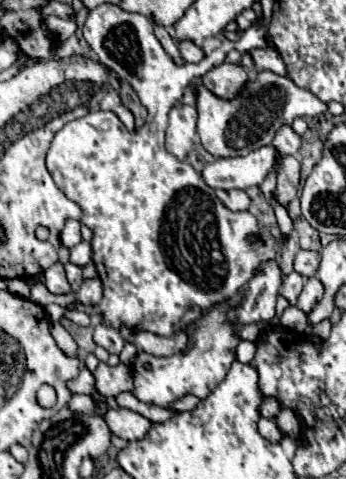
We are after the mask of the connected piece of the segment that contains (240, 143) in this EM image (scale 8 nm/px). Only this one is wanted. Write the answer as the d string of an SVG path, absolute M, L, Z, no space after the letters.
M258 71L254 79L248 81L244 91L232 99L224 101L212 95L204 85L198 85L198 135L202 147L214 157L240 157L272 141L278 127L292 123L296 117L316 117L326 113L328 105L318 101L310 91L300 89L288 77L280 77L272 71Z

